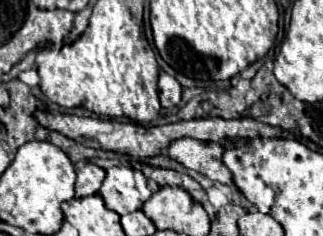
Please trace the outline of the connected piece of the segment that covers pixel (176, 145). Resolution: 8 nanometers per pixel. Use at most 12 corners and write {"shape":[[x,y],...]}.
{"shape":[[176,139],[168,155],[212,181],[232,185],[224,147]]}

